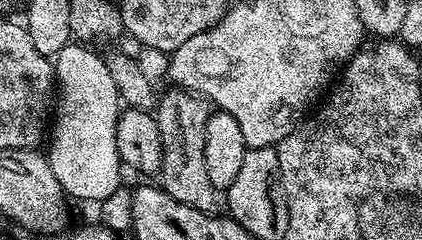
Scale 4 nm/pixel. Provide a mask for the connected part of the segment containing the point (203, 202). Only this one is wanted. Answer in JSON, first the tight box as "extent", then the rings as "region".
{"extent":[156,90,218,213],"region":[[[171,90],[164,97],[159,96],[156,101],[160,143],[164,147],[160,187],[185,206],[202,213],[215,212],[218,190],[212,187],[212,179],[208,176],[204,160],[205,132],[212,112],[211,102],[189,90]]]}

